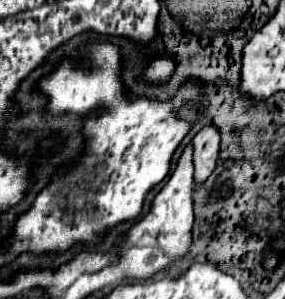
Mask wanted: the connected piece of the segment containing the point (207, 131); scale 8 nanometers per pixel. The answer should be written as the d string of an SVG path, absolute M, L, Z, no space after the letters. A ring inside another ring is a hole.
M214 125L204 127L196 137L194 137L194 183L204 183L218 161L218 151L220 151L220 135Z

